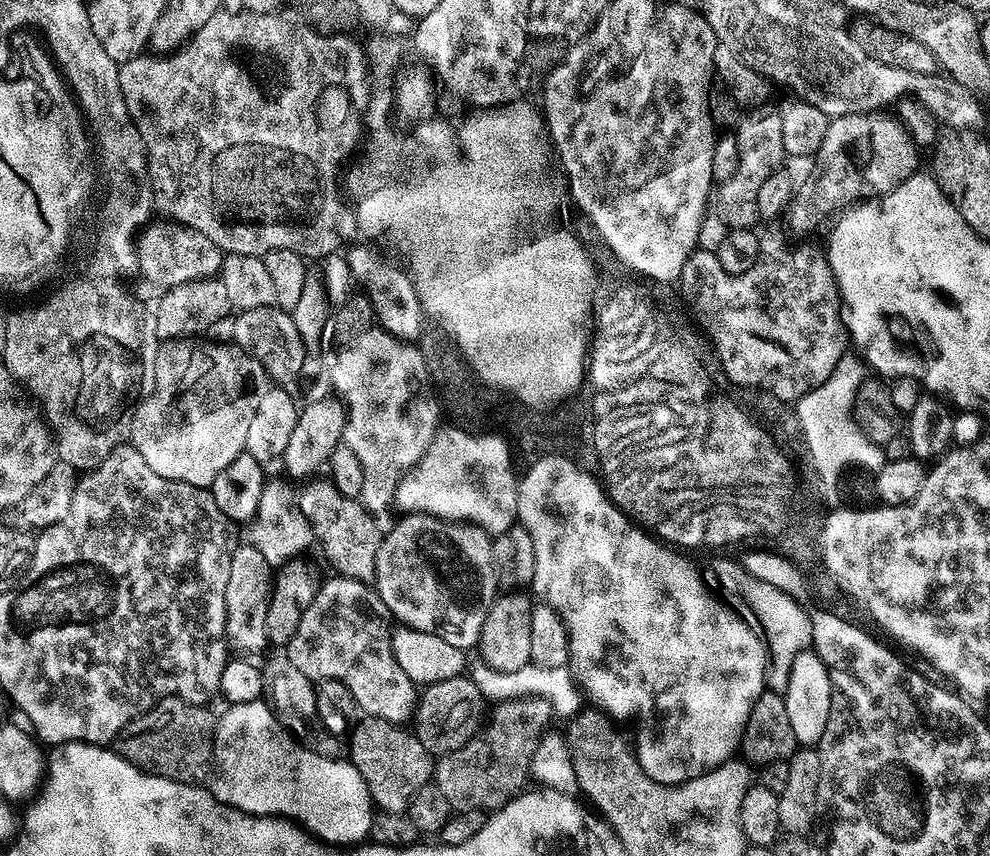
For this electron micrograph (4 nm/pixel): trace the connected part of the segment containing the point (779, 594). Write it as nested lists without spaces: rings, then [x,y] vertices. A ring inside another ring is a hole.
[[[736,560],[718,561],[716,580],[724,587],[725,594],[733,600],[731,603],[738,609],[739,615],[749,622],[754,622],[768,651],[767,687],[773,692],[783,694],[787,690],[787,679],[790,678],[794,658],[800,651],[812,648],[812,618],[809,609],[799,605],[794,598],[777,587],[750,576]]]

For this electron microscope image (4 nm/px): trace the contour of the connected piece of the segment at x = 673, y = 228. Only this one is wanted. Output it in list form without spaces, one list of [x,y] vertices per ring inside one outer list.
[[[676,2],[674,3],[674,11],[666,13],[656,24],[656,29],[652,32],[652,40],[648,40],[648,48],[644,48],[644,53],[641,54],[640,60],[636,60],[636,64],[632,64],[632,72],[628,72],[620,76],[620,88],[618,88],[618,108],[598,108],[598,106],[594,106],[594,100],[590,99],[594,98],[594,93],[589,91],[587,95],[581,98],[581,100],[573,99],[572,102],[568,102],[568,106],[572,104],[574,108],[572,108],[572,112],[568,110],[568,114],[566,114],[566,116],[562,116],[562,118],[552,118],[551,122],[550,118],[544,118],[544,122],[548,126],[549,137],[553,140],[556,146],[560,146],[560,152],[563,152],[564,164],[567,164],[568,172],[571,172],[572,189],[573,192],[575,192],[576,200],[580,202],[580,205],[583,205],[585,212],[588,212],[588,214],[592,216],[592,220],[595,220],[596,226],[592,231],[596,233],[597,237],[599,237],[602,241],[604,247],[609,248],[613,256],[617,256],[617,258],[624,263],[627,268],[631,268],[633,272],[647,279],[655,280],[658,284],[671,285],[673,282],[679,281],[680,275],[682,274],[682,266],[686,263],[686,261],[693,259],[695,252],[692,251],[697,251],[698,230],[702,226],[702,218],[704,217],[704,213],[709,211],[710,208],[710,193],[714,188],[714,181],[712,179],[712,159],[714,158],[714,146],[716,144],[717,133],[714,131],[714,125],[712,119],[710,118],[710,114],[708,113],[708,83],[712,77],[712,58],[714,56],[716,46],[717,39],[714,34],[714,30],[712,30],[707,24],[705,17],[700,14],[695,16],[690,9],[683,8],[682,3]]]

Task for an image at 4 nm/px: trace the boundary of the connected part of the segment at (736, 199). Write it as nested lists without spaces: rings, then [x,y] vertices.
[[[757,106],[739,117],[734,131],[738,142],[738,170],[731,178],[719,181],[714,192],[714,211],[729,228],[752,228],[760,216],[758,196],[770,174],[784,163],[782,118],[775,107]]]

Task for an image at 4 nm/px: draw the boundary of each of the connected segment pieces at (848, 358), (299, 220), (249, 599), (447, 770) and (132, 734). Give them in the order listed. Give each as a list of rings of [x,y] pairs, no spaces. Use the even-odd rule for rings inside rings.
[[[845,354],[838,365],[836,376],[832,377],[824,388],[820,388],[820,391],[808,396],[800,407],[801,416],[804,417],[805,428],[808,432],[808,440],[811,440],[812,451],[816,452],[817,464],[820,464],[821,473],[828,486],[834,482],[838,470],[842,466],[846,466],[848,462],[864,462],[864,464],[868,464],[866,472],[876,476],[886,462],[883,447],[867,440],[858,431],[852,420],[852,404],[856,401],[861,384],[866,380],[865,365],[852,354]]]
[[[221,10],[216,12],[210,18],[210,22],[206,22],[196,33],[189,36],[187,40],[183,41],[175,50],[169,51],[167,54],[154,54],[158,56],[148,56],[149,54],[141,54],[123,61],[119,65],[118,80],[121,82],[121,92],[125,99],[125,106],[129,110],[130,118],[133,120],[133,124],[137,126],[137,131],[140,132],[142,138],[146,142],[146,150],[149,156],[149,166],[147,169],[148,179],[151,181],[152,187],[152,199],[151,203],[154,205],[157,213],[161,212],[161,217],[167,218],[169,221],[175,222],[185,228],[193,228],[194,230],[206,234],[206,238],[210,238],[210,242],[214,242],[214,246],[218,246],[221,252],[229,256],[265,256],[270,250],[282,250],[290,249],[294,253],[303,257],[305,260],[311,260],[311,258],[317,258],[322,260],[329,255],[333,255],[341,246],[340,238],[346,236],[350,230],[352,230],[352,216],[344,210],[344,206],[340,204],[340,200],[336,198],[336,186],[334,186],[334,170],[336,170],[336,164],[338,164],[338,158],[342,158],[342,154],[346,154],[352,146],[352,141],[356,139],[358,132],[358,116],[352,115],[354,108],[353,95],[358,95],[360,90],[364,87],[360,84],[360,81],[365,81],[365,78],[370,74],[370,64],[367,56],[364,53],[363,47],[357,41],[345,38],[342,40],[327,39],[323,34],[314,34],[313,31],[307,26],[307,19],[299,18],[295,16],[297,13],[284,12],[285,10],[277,10],[268,13],[254,13],[245,10],[237,10],[238,12],[227,12],[227,10]],[[350,118],[350,124],[345,124]]]
[[[251,542],[237,543],[230,558],[230,578],[226,582],[226,626],[227,639],[232,639],[240,648],[256,652],[265,647],[266,610],[268,598],[272,591],[274,568],[258,554]]]
[[[540,696],[514,697],[493,703],[491,707],[488,721],[485,724],[483,721],[482,727],[465,744],[443,753],[434,764],[434,782],[457,812],[478,810],[491,814],[525,791],[527,784],[524,783],[532,776],[532,759],[540,741],[551,729],[548,727],[554,723],[550,702]]]
[[[167,696],[132,719],[116,735],[114,751],[143,772],[170,778],[179,784],[203,785],[214,768],[212,738],[217,717],[211,716],[208,710],[205,705],[191,704],[180,696]]]

